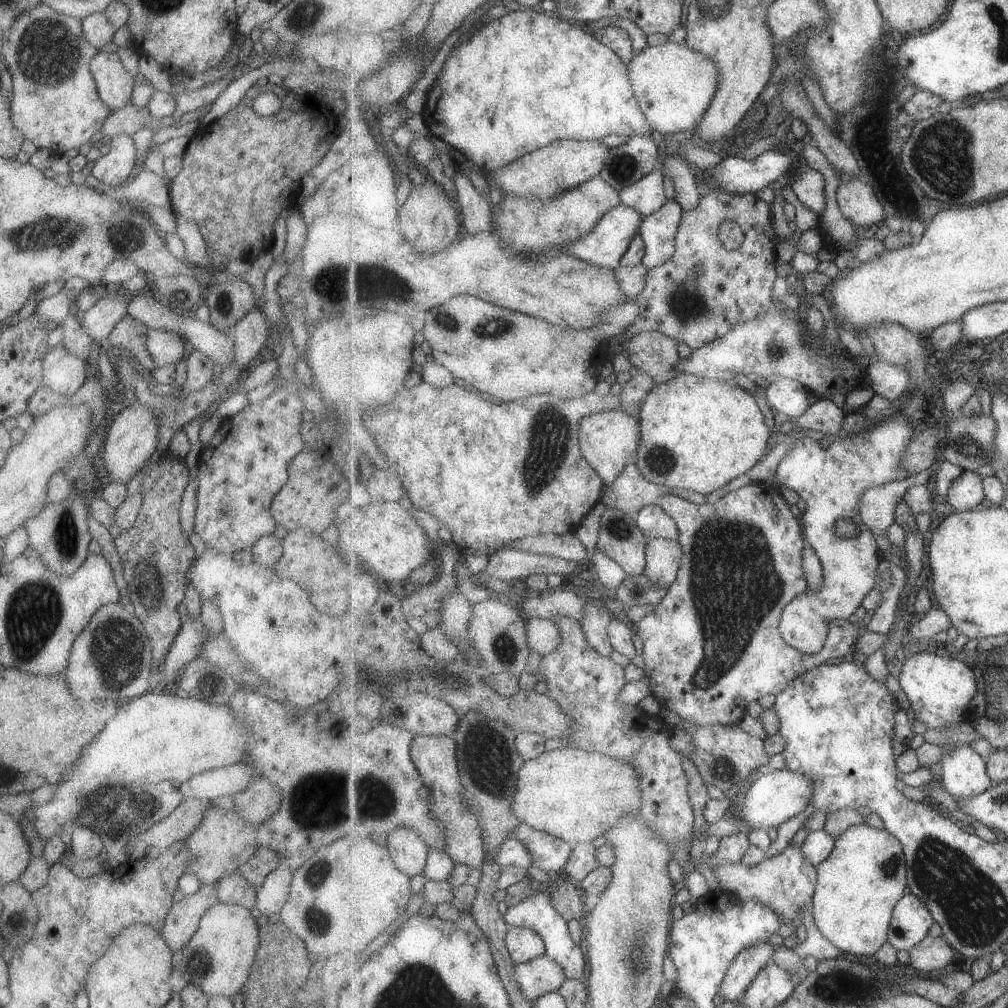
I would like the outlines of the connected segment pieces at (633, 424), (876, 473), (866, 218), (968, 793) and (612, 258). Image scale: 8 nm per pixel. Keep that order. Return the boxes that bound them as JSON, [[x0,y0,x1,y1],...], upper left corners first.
[[578,408,643,485],[775,409,916,654],[837,176,887,226],[940,746,995,800],[566,204,643,269]]

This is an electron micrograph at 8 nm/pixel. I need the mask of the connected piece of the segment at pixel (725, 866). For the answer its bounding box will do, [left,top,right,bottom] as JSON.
[710,846,818,924]

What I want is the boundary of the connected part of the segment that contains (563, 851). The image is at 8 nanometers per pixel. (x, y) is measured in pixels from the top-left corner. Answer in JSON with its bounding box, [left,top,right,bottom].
[512,823,575,874]

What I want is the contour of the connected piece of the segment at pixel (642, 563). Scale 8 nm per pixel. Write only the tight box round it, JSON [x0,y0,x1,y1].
[598,508,649,575]

